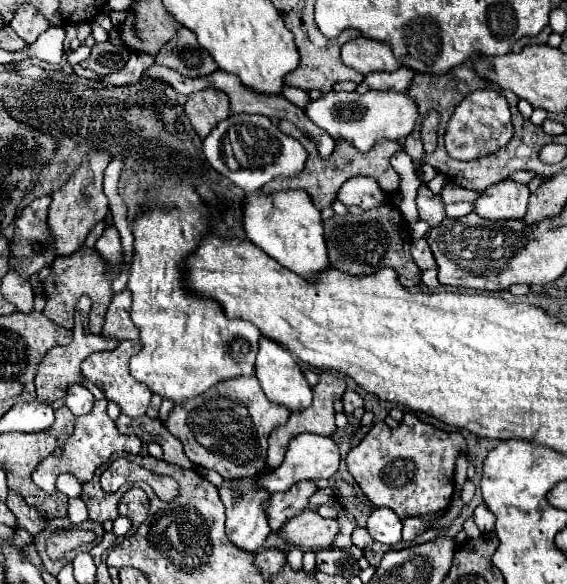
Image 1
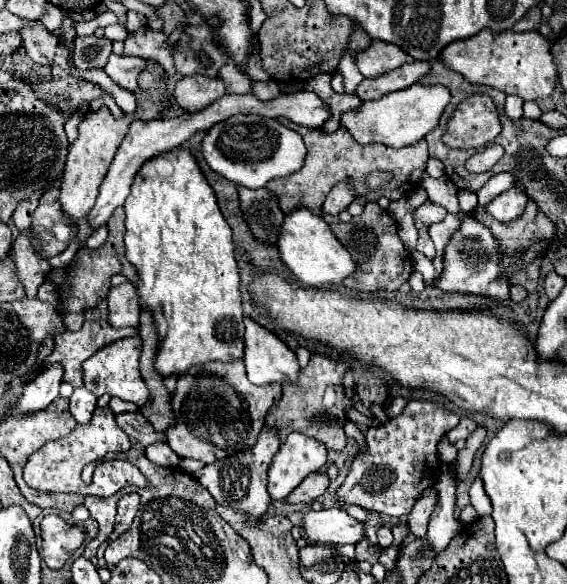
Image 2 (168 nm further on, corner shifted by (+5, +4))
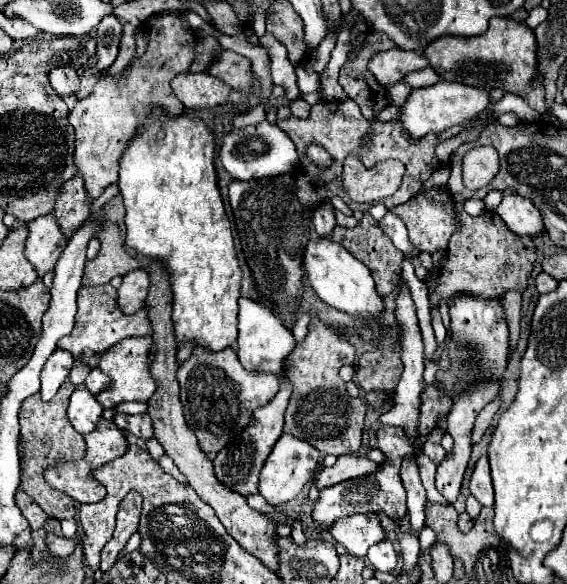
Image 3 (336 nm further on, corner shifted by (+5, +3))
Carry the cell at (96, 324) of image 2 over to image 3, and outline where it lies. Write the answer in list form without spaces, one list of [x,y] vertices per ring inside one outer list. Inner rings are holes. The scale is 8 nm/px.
[[[102,284],[102,286],[92,286],[92,288],[80,288],[78,290],[78,312],[76,312],[76,324],[74,330],[60,338],[58,348],[70,350],[74,354],[74,358],[84,360],[90,368],[98,366],[100,356],[114,344],[118,344],[124,338],[130,336],[150,336],[152,334],[152,326],[148,326],[148,310],[138,310],[136,314],[124,314],[120,312],[118,304],[116,304],[116,288],[112,288],[110,284]]]

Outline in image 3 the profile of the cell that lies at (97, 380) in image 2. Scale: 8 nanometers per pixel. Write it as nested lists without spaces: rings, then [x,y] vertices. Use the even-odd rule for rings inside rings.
[[[144,336],[144,338],[128,338],[124,342],[118,342],[116,346],[112,346],[112,350],[104,352],[102,360],[100,360],[100,370],[104,374],[108,374],[114,384],[100,392],[96,396],[96,400],[104,406],[104,408],[114,408],[120,402],[148,402],[150,396],[156,390],[156,382],[148,370],[148,350],[152,348],[152,336]]]

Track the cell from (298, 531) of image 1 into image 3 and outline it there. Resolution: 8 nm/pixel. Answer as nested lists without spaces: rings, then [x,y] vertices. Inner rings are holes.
[[[352,514],[352,516],[340,518],[332,526],[330,534],[352,556],[358,556],[358,558],[366,558],[366,552],[372,544],[378,544],[388,538],[376,514]]]

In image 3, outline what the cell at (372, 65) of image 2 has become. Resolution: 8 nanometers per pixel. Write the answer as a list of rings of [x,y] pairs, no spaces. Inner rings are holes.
[[[400,48],[378,52],[368,64],[376,80],[384,86],[396,84],[406,74],[422,70],[426,66],[428,66],[428,60],[424,54],[412,54],[410,50],[400,50]]]

